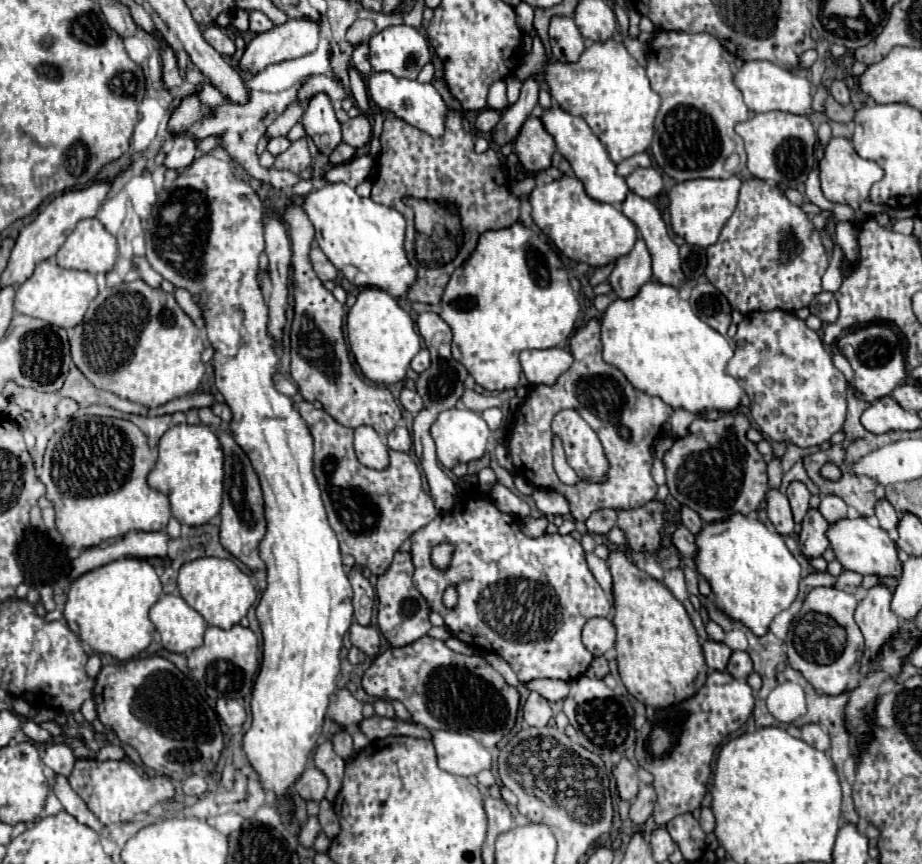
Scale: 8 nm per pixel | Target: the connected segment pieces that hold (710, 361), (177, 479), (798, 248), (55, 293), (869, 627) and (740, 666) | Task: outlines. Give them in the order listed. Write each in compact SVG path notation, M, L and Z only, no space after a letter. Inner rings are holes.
M646 282L636 298L632 300L616 298L602 316L602 344L604 344L604 360L620 368L624 376L630 380L630 384L634 384L634 388L650 396L662 398L672 408L702 414L710 410L736 412L736 408L740 406L744 390L732 376L724 372L728 360L734 356L734 350L720 332L710 328L692 312L688 300L682 300L674 286Z
M176 424L164 432L158 442L158 460L148 476L148 484L166 492L172 514L180 524L202 526L220 512L224 480L224 452L218 436L206 424Z
M758 178L742 182L738 206L718 242L706 248L706 256L706 278L742 314L808 306L822 292L820 278L828 268L826 248L808 214L792 204L776 184Z
M44 260L36 266L34 274L24 284L18 286L14 308L20 314L40 318L40 320L46 320L48 324L68 330L82 322L88 310L88 304L106 288L110 288L107 285L106 274L105 277L96 277L90 272L60 268L54 260Z
M884 584L872 586L866 596L860 600L856 608L856 624L860 626L864 640L866 640L866 652L864 658L870 658L886 644L886 640L898 630L898 616L890 610L892 592Z
M736 650L736 652L732 652L726 670L728 670L734 678L738 678L738 680L746 680L748 674L752 672L752 660L750 660L750 656L748 656L746 652Z

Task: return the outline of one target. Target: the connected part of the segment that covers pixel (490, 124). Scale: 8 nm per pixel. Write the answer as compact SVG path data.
M486 108L476 118L476 130L488 134L498 124L498 120L500 120L500 114L496 110L492 110L492 108Z

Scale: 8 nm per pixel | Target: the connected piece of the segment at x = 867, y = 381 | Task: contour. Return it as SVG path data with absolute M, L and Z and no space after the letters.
M868 324L856 328L854 332L842 336L836 346L848 358L852 370L856 372L854 388L856 396L866 402L874 402L882 396L888 396L904 378L906 378L906 360L904 360L904 346L902 338L892 326L888 324Z

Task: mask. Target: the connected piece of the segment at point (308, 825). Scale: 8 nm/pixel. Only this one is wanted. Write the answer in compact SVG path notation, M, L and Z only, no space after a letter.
M311 817L302 824L302 828L300 828L300 832L298 832L298 840L300 840L300 844L302 844L304 848L312 848L312 844L314 844L314 840L316 840L318 834L320 834L318 818Z

